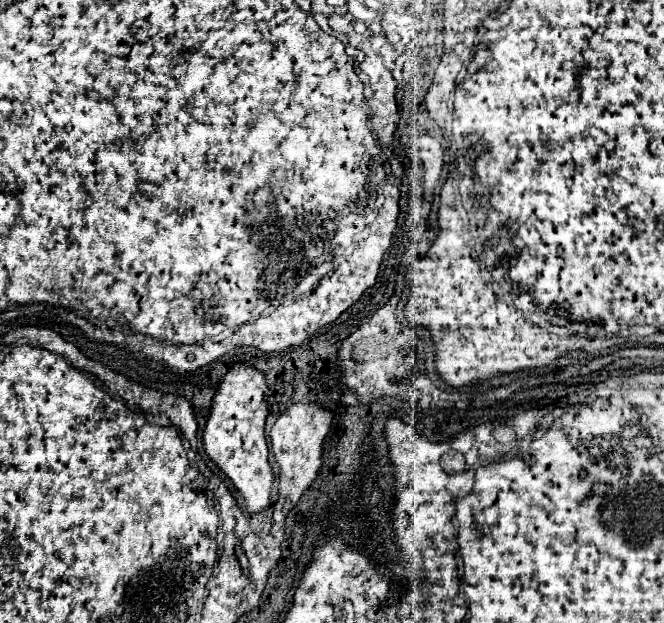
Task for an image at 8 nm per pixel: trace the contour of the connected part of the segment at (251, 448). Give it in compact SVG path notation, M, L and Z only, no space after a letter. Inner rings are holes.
M234 364L216 386L212 408L202 432L204 452L242 492L250 514L256 514L268 506L272 490L272 468L268 464L268 446L264 436L268 394L270 390L262 372L244 364Z

